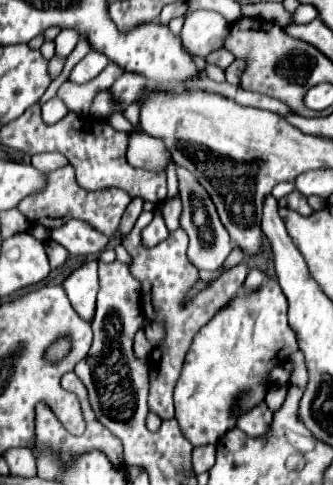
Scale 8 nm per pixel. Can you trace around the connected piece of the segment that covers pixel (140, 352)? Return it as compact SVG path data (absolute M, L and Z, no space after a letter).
M140 328L134 336L134 356L136 358L148 358L148 354L150 354L150 344L146 342L144 328Z

